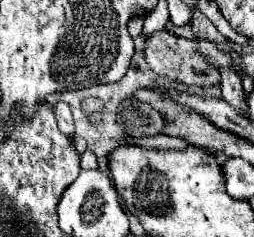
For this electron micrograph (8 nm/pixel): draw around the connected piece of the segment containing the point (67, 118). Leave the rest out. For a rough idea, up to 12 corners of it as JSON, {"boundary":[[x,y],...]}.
{"boundary":[[56,103],[58,127],[74,135],[72,113],[66,103]]}

